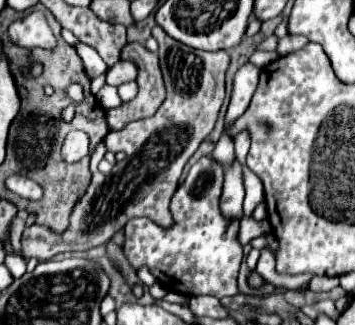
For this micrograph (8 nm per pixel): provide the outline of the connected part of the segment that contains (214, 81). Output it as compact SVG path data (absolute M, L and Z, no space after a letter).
M155 31L155 37L159 41L159 61L167 89L163 105L153 117L133 121L121 131L111 131L105 137L107 149L125 151L125 159L113 167L105 181L91 181L85 195L75 203L65 233L49 231L49 227L37 223L25 227L21 241L21 255L25 259L35 257L47 261L65 251L87 251L99 247L133 217L149 217L163 227L171 225L169 201L177 189L185 163L217 121L225 99L225 71L231 59L227 51L209 53L191 49L165 35L165 31Z

